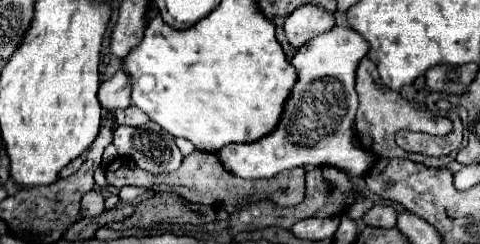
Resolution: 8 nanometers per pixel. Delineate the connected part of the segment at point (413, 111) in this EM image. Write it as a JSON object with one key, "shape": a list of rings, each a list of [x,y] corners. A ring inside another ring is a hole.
{"shape":[[[367,57],[359,63],[357,69],[357,95],[359,95],[359,109],[357,109],[357,121],[355,121],[355,129],[357,129],[357,137],[359,143],[365,151],[371,151],[379,157],[409,157],[413,161],[421,161],[429,167],[445,167],[453,161],[451,155],[443,155],[443,157],[427,157],[427,155],[419,155],[417,153],[405,153],[401,151],[401,147],[395,143],[395,133],[399,131],[421,131],[421,133],[429,133],[429,135],[447,135],[451,131],[451,121],[447,117],[439,117],[433,115],[427,107],[421,107],[413,101],[407,101],[401,97],[401,93],[393,93],[391,89],[385,89],[385,85],[381,85],[379,77],[377,77],[377,69],[373,65],[373,61],[369,61]]]}

